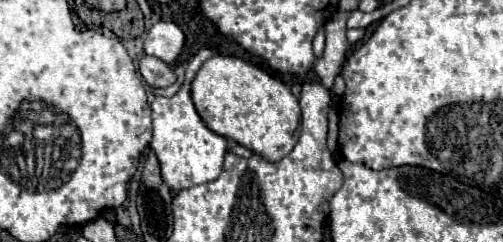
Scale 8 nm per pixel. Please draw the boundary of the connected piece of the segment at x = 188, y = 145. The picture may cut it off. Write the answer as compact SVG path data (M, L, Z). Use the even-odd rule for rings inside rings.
M184 83L184 87L174 97L156 97L152 103L152 123L154 135L150 149L156 153L162 179L172 191L190 189L192 185L214 181L220 175L228 143L202 123L190 99L190 85Z

